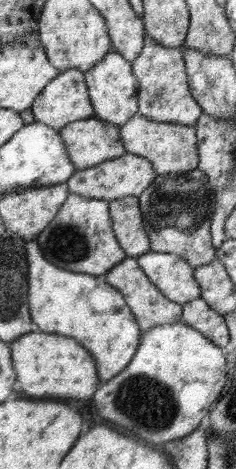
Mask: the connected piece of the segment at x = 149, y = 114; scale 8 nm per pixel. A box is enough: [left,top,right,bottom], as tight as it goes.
[130,34,202,126]

